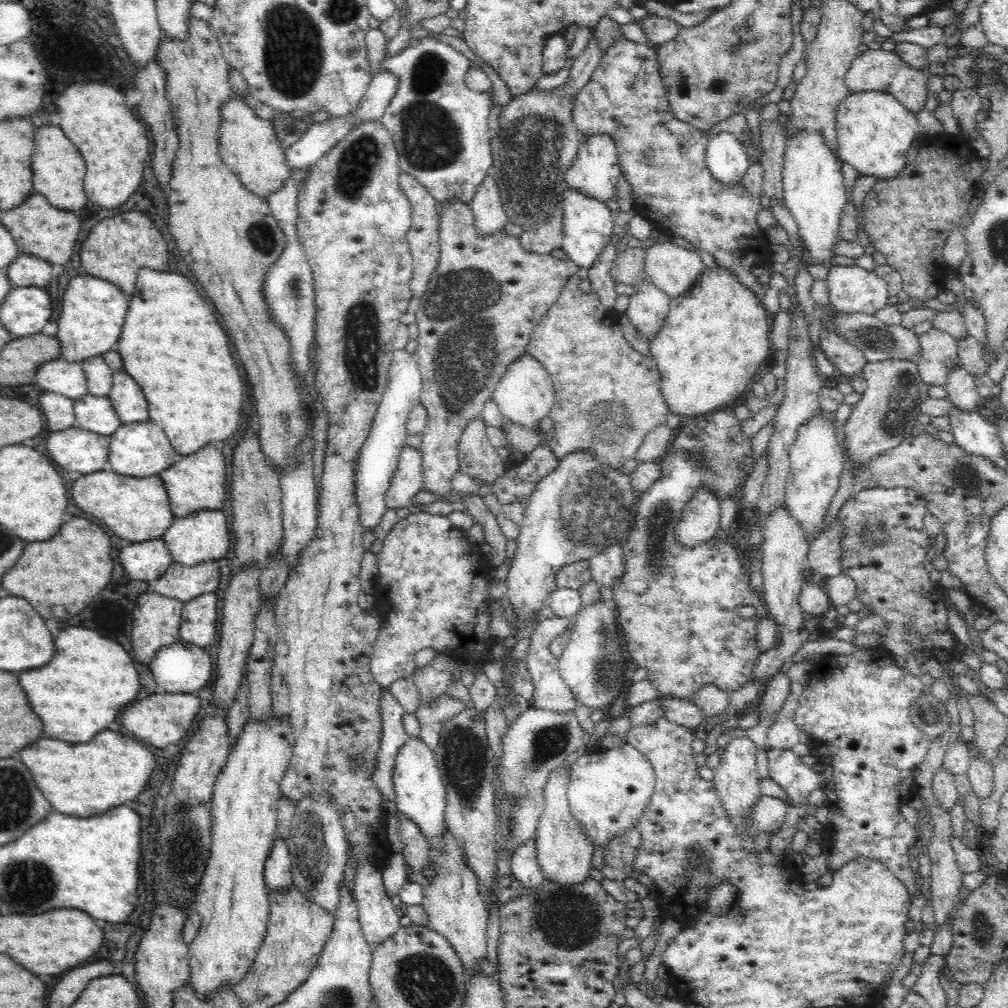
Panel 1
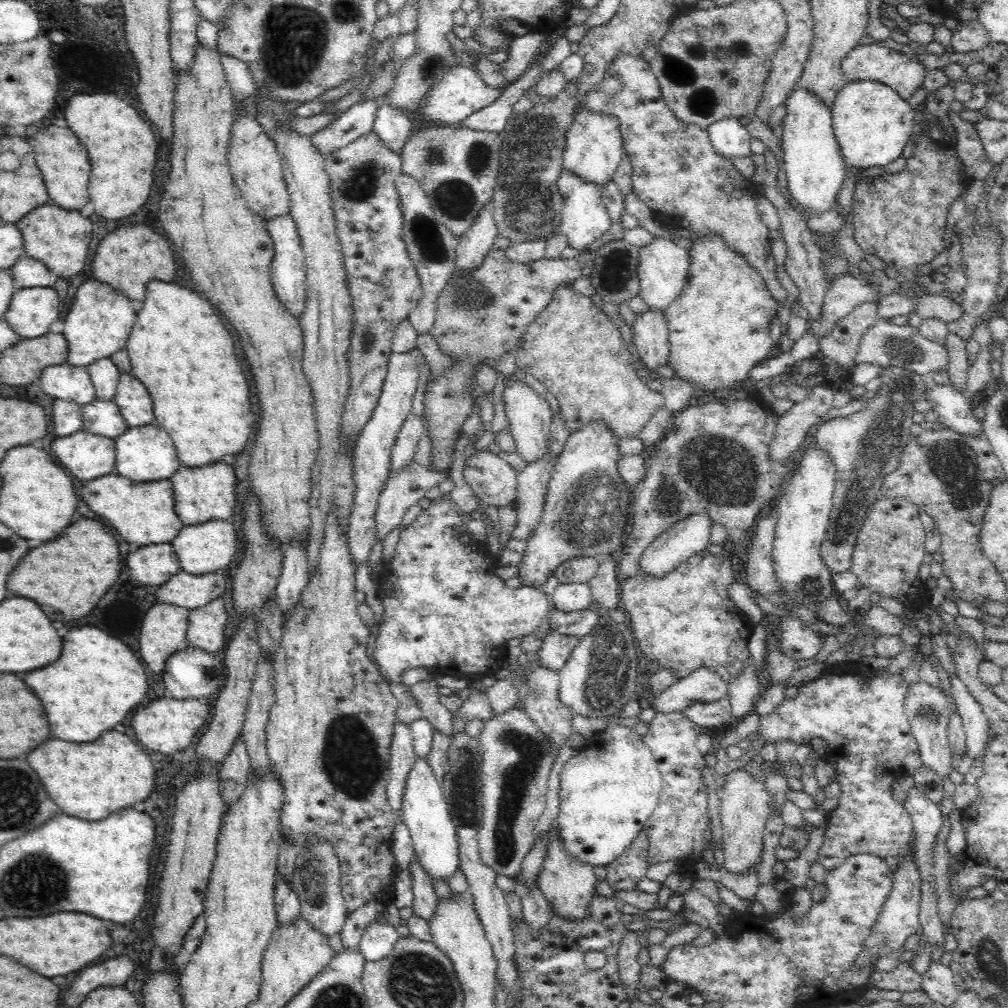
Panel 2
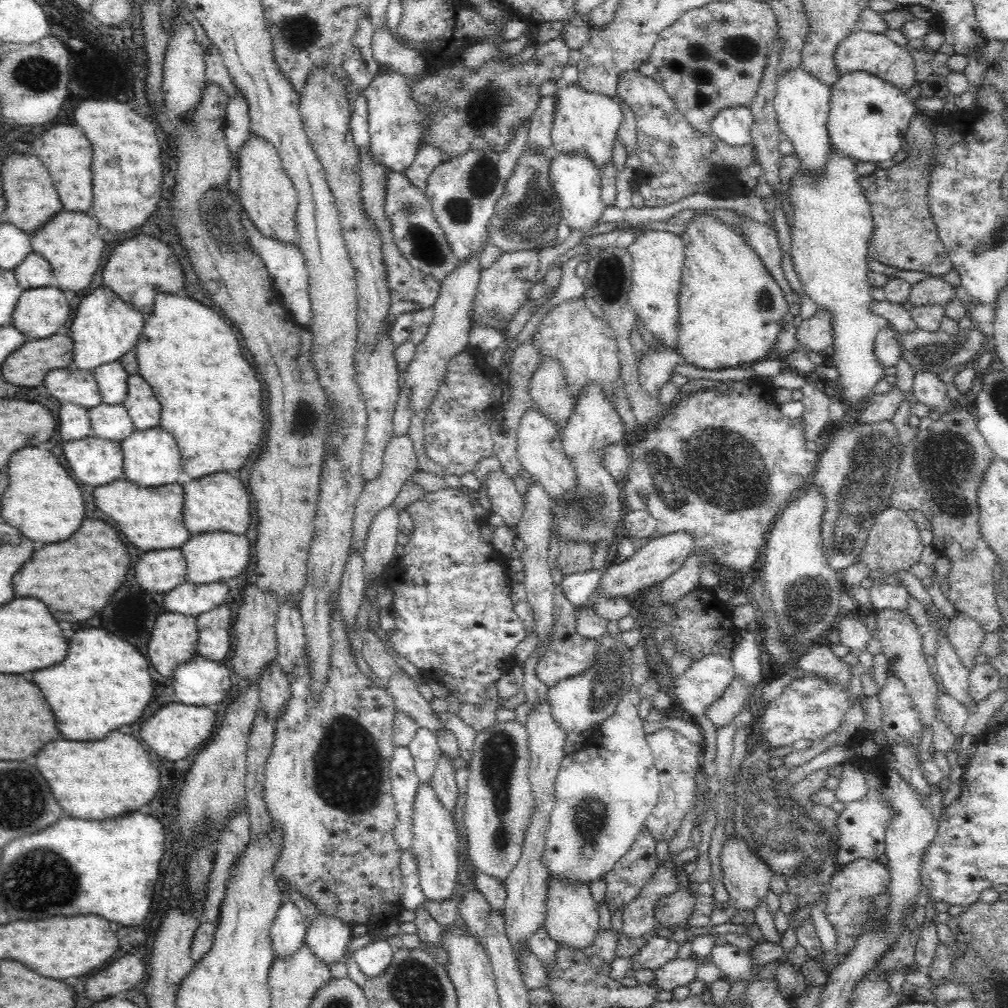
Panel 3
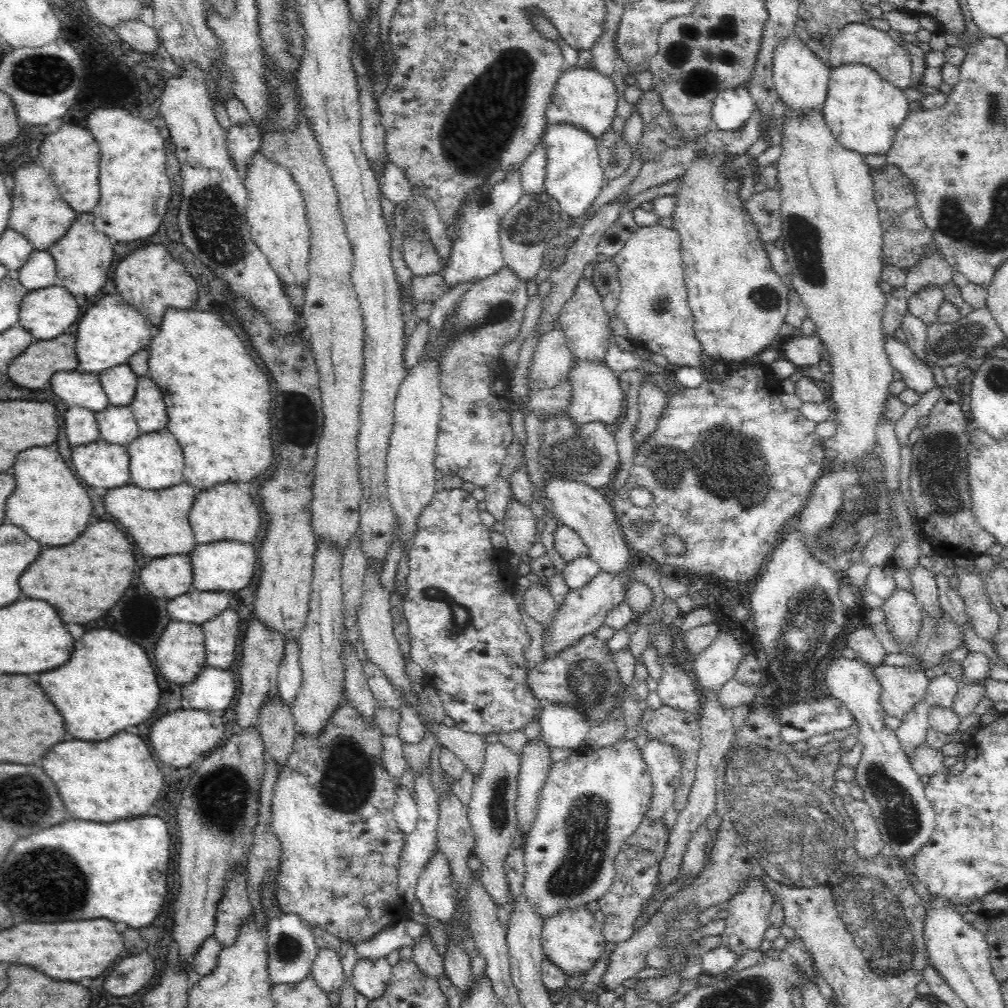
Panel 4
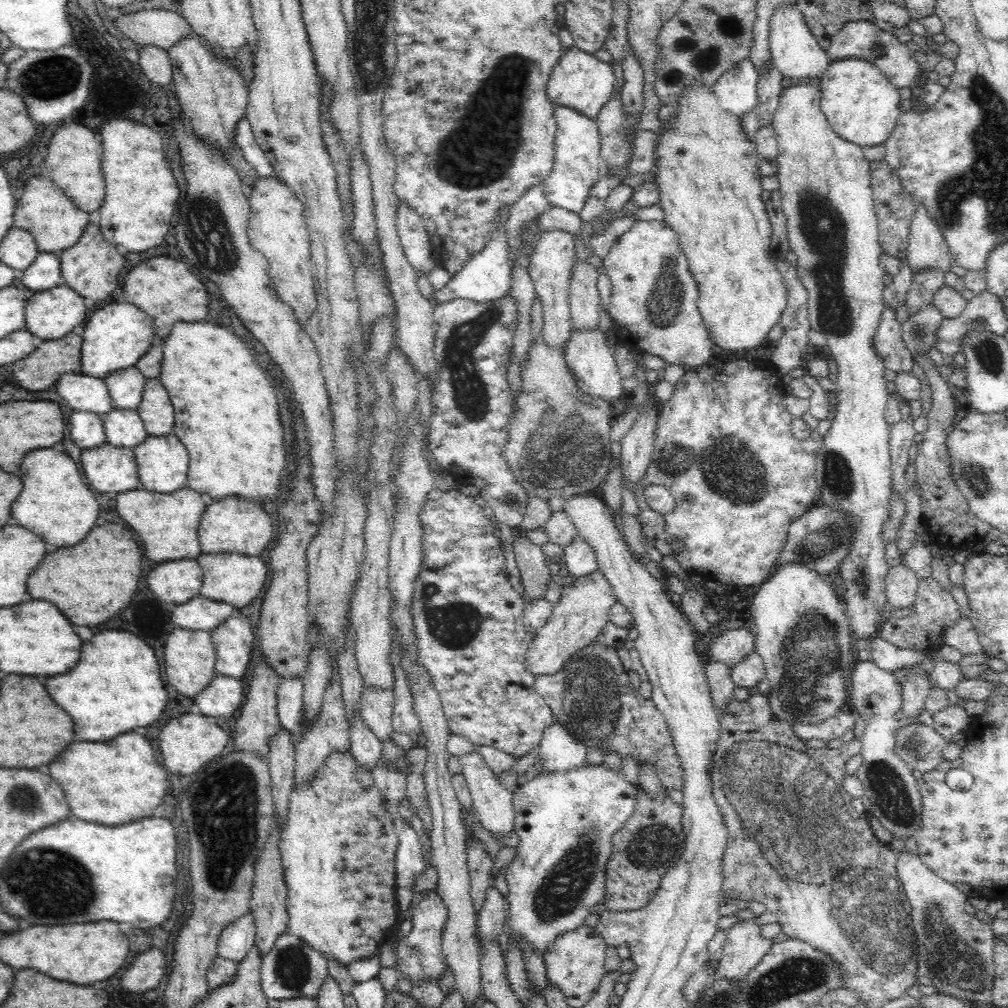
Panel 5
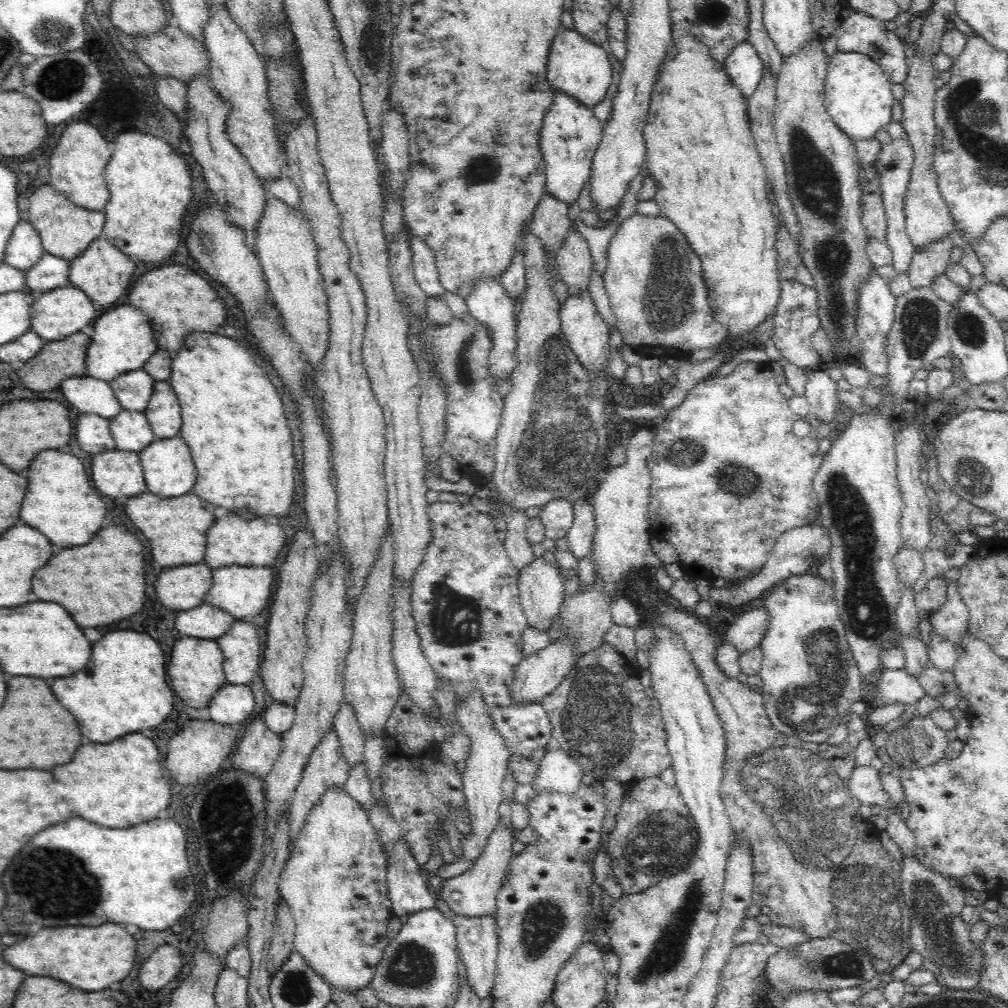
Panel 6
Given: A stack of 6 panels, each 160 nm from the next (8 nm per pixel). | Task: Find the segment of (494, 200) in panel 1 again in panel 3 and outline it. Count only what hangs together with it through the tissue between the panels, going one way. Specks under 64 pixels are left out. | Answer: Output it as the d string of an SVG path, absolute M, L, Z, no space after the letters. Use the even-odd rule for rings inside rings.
M481 254L472 255L466 263L450 270L440 281L439 295L433 304L434 318L426 338L416 347L416 352L408 370L403 376L403 382L412 388L413 412L424 417L426 408L431 407L434 394L438 392L438 384L444 378L446 364L457 354L460 354L469 345L468 335L471 330L469 312L476 294L482 268L480 264Z

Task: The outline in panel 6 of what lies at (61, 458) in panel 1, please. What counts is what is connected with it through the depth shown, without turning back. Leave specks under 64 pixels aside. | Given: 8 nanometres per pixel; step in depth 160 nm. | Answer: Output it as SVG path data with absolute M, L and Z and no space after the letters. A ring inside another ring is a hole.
M108 450L92 456L92 482L106 496L136 496L146 492L139 454Z

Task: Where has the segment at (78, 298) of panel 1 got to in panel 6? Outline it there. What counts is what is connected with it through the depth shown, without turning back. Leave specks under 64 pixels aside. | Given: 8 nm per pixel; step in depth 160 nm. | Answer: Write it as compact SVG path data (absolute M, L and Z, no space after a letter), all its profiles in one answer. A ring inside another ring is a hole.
M134 305L118 306L112 312L98 314L85 356L86 377L110 382L124 373L143 368L157 349L155 333L144 312Z

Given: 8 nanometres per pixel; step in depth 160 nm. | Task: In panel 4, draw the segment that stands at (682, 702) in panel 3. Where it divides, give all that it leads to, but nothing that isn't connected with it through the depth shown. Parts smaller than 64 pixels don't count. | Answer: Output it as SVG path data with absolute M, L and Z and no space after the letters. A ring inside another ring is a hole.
M720 631L716 640L702 654L696 656L694 676L701 696L719 696L724 684L734 676L746 653L740 641L729 632Z

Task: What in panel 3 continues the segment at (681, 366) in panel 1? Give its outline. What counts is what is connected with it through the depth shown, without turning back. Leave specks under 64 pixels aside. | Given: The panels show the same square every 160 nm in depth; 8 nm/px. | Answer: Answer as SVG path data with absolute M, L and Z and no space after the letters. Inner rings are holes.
M708 214L696 216L686 232L681 234L681 240L685 264L678 294L679 336L676 340L676 353L684 363L704 370L724 370L765 360L768 350L776 344L785 322L785 314L789 312L779 284L776 284L755 251L744 241L742 233Z

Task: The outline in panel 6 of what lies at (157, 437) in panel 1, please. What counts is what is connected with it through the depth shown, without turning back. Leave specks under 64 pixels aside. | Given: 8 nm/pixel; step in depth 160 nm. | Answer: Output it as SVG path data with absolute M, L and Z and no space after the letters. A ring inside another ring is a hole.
M179 434L171 439L153 439L138 454L148 492L165 498L175 499L177 496L191 491L195 483L195 464L192 462L188 445Z

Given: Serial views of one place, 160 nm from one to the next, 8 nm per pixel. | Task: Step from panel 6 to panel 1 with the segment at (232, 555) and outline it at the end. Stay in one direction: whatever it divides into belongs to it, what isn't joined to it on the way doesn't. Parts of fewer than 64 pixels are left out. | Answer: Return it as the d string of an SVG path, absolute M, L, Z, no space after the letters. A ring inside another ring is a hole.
M204 444L197 452L180 456L166 471L160 472L172 514L190 516L198 511L220 511L226 498L226 464L224 456L213 444Z

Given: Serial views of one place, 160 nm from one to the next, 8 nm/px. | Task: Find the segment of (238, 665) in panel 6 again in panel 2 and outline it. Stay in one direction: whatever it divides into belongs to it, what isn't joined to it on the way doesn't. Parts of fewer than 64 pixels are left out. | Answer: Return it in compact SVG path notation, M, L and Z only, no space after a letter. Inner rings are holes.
M222 596L189 611L186 631L187 644L218 655L224 646L226 604Z

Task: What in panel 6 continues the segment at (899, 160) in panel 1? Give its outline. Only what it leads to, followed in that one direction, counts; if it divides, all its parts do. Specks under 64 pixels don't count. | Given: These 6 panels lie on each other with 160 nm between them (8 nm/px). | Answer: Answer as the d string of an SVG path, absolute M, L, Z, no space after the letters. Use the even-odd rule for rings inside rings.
M837 52L829 60L825 76L824 104L836 126L855 140L872 140L880 131L887 132L892 118L892 83L883 68L859 52Z

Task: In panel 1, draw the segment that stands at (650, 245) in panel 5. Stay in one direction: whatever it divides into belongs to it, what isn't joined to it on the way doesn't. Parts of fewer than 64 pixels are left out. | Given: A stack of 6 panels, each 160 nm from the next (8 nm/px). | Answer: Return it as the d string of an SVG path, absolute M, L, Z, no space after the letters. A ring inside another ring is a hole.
M672 241L656 244L646 252L647 279L673 300L691 289L705 268L697 252L680 248Z

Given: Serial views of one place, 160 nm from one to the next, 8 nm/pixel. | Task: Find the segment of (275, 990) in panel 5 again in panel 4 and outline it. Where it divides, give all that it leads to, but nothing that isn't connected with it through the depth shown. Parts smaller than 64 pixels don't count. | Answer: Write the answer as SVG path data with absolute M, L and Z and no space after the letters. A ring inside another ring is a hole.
M280 912L267 923L268 972L270 982L296 984L311 970L316 958L316 942L310 927L295 912Z

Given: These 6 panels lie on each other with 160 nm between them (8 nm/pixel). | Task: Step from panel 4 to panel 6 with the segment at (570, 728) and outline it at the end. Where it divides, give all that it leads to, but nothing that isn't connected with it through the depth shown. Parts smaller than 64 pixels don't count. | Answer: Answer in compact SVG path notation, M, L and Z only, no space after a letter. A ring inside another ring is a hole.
M553 742L540 760L532 788L540 793L550 791L558 795L572 795L579 791L582 776L584 769L581 764Z

